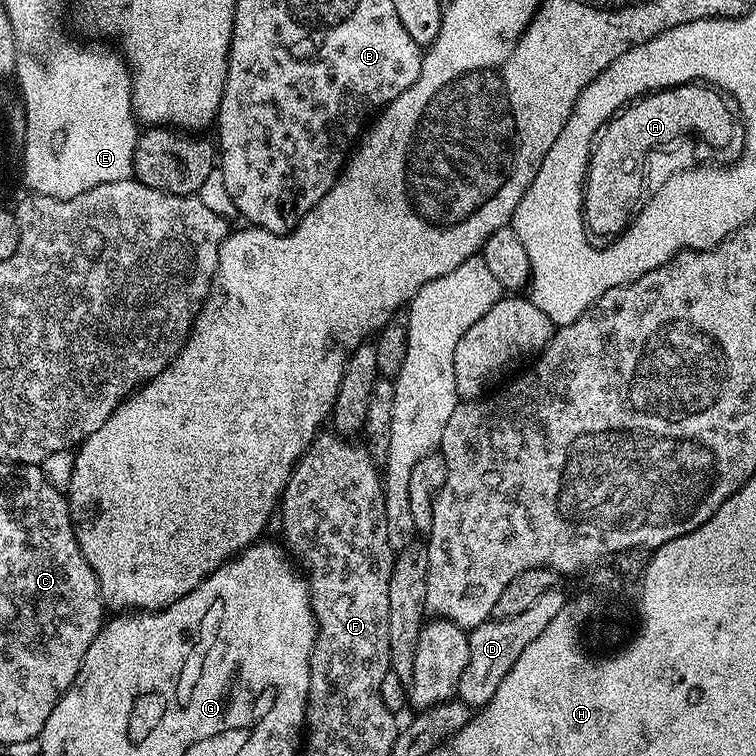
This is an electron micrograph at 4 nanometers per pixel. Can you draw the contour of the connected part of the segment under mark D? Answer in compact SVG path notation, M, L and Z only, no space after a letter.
M559 587L546 590L530 610L522 610L522 614L511 616L505 620L487 620L482 626L471 629L468 632L468 641L470 642L470 662L466 662L466 670L462 670L462 678L458 681L458 690L456 696L462 703L467 704L474 710L479 710L494 698L498 686L502 686L502 678L510 674L514 662L518 662L518 654L550 626L550 622L557 616L558 610L566 602L566 596L560 593Z

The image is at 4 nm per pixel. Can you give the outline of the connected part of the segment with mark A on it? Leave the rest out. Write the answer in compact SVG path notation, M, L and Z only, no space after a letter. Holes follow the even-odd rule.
M693 76L684 80L684 86L673 82L668 86L655 86L642 94L629 96L628 101L616 107L610 115L598 124L598 132L589 137L588 152L585 153L584 178L590 182L588 188L588 220L590 236L616 238L624 236L639 224L624 224L626 216L634 210L634 154L644 148L652 148L648 156L656 152L672 152L680 142L690 142L690 136L702 136L710 144L720 146L720 154L730 166L736 167L744 161L743 154L748 146L748 115L740 103L740 96L732 92L726 94L718 84L706 76ZM596 230L596 232L594 232Z

